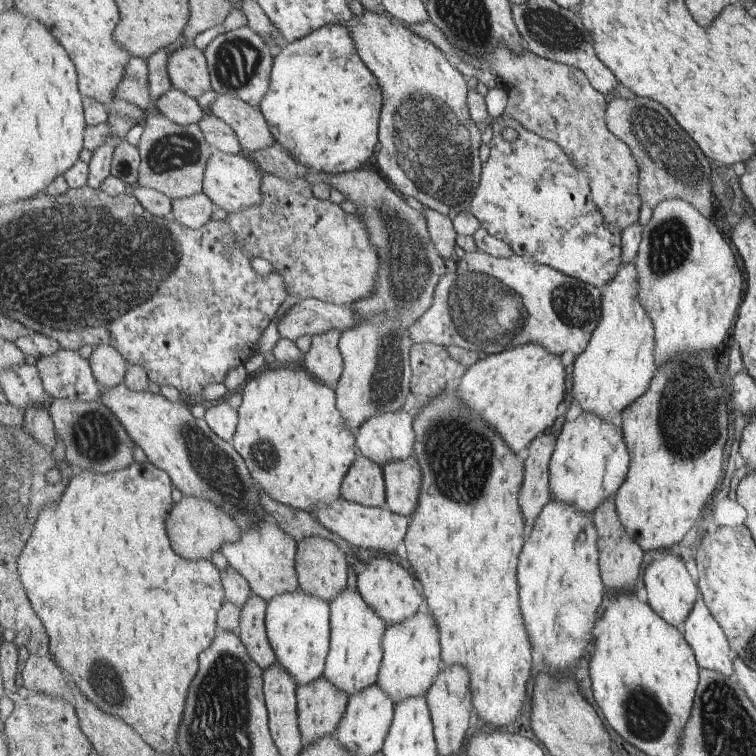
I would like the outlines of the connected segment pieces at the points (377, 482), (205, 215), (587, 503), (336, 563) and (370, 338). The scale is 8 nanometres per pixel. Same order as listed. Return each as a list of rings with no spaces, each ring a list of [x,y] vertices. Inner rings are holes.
[[[359,453],[343,481],[341,496],[368,507],[388,508],[382,465]]]
[[[204,192],[194,194],[190,197],[175,199],[172,202],[172,217],[181,224],[193,227],[194,229],[205,226],[215,210],[215,204]]]
[[[582,411],[575,420],[563,424],[559,442],[556,444],[555,454],[551,459],[553,499],[576,506],[580,511],[593,513],[604,500],[614,498],[619,492],[630,471],[630,462],[630,449],[619,421],[611,422],[595,413]]]
[[[322,536],[307,537],[298,543],[296,569],[300,588],[305,592],[331,602],[341,591],[346,590],[349,582],[348,554],[335,541]]]
[[[366,167],[351,172],[329,174],[306,168],[304,178],[309,180],[309,184],[312,185],[319,181],[330,185],[330,187],[339,190],[345,196],[345,201],[354,204],[356,207],[355,213],[361,216],[369,229],[370,239],[378,250],[381,260],[381,268],[378,272],[374,294],[351,305],[352,309],[356,311],[360,323],[343,331],[339,339],[339,348],[344,358],[344,371],[336,388],[338,407],[347,419],[351,430],[357,434],[358,428],[371,417],[381,413],[401,410],[401,406],[407,400],[409,392],[412,392],[410,382],[414,372],[410,352],[414,347],[415,340],[410,335],[410,328],[433,306],[435,286],[445,276],[447,266],[445,266],[444,258],[438,253],[435,243],[431,240],[426,216],[423,216],[419,210],[409,206],[397,194],[397,190],[393,190],[385,182],[385,178],[381,176],[381,172],[378,170]]]

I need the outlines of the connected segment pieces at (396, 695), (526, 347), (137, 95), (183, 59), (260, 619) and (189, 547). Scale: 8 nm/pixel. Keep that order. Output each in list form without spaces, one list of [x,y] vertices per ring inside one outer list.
[[[424,602],[409,619],[386,627],[382,647],[384,657],[377,683],[384,688],[384,691],[396,704],[411,697],[426,696],[443,668],[440,630],[427,602]]]
[[[524,344],[522,347],[510,348],[505,352],[500,352],[496,354],[489,354],[483,359],[479,359],[474,365],[471,365],[466,371],[466,375],[463,376],[462,381],[456,385],[457,394],[459,398],[467,405],[472,411],[477,411],[478,415],[483,416],[483,418],[493,427],[497,429],[497,432],[503,437],[503,440],[517,453],[521,452],[523,448],[529,448],[530,444],[539,435],[543,435],[543,432],[547,428],[551,428],[557,420],[557,416],[563,412],[562,403],[565,400],[565,394],[567,394],[567,372],[565,372],[565,366],[561,362],[559,355],[553,354],[550,350],[547,350],[542,344]]]
[[[131,57],[126,66],[126,75],[117,91],[119,99],[133,103],[142,110],[152,110],[153,100],[148,79],[148,61],[141,57]]]
[[[192,43],[177,49],[171,55],[168,71],[173,86],[189,93],[193,98],[198,99],[213,90],[206,53]]]
[[[252,592],[242,608],[239,636],[246,644],[252,659],[265,670],[278,662],[278,656],[268,637],[266,612],[268,602]]]
[[[184,495],[172,508],[167,519],[167,530],[168,535],[171,536],[173,548],[179,556],[187,560],[210,560],[223,544],[237,542],[243,528],[234,516],[211,499]]]

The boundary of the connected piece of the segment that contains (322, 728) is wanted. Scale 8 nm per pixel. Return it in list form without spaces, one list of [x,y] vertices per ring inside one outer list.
[[[325,675],[298,686],[300,731],[305,746],[335,734],[350,703],[350,694]]]

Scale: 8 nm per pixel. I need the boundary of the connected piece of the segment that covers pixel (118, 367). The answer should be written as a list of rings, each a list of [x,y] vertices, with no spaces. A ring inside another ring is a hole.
[[[100,342],[94,346],[89,359],[95,378],[101,386],[113,388],[126,379],[128,362],[115,345]]]

